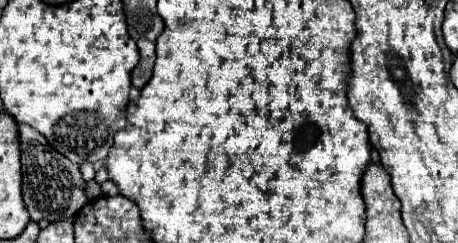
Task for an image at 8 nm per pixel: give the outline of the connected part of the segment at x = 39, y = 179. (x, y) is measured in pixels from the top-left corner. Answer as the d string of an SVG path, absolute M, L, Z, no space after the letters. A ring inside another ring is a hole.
M19 124L19 134L21 134L21 172L23 172L23 200L25 208L31 216L33 222L49 220L49 222L59 222L63 218L75 216L87 202L89 198L85 196L85 180L81 178L79 166L69 162L63 154L57 154L39 134L27 124Z

